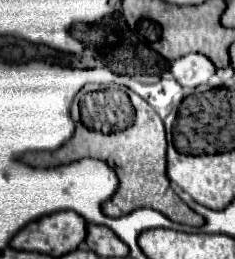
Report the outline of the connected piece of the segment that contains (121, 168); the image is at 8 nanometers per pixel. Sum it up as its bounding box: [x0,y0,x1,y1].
[33,88,205,226]

